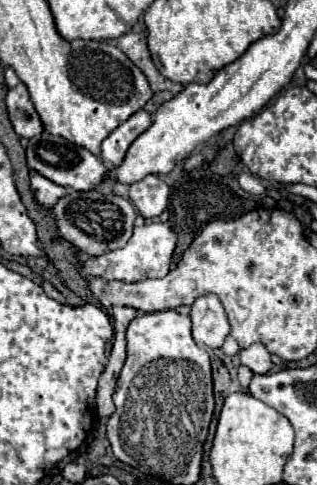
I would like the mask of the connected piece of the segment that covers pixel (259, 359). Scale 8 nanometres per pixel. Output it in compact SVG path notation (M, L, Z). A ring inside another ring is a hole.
M260 343L250 345L248 349L242 349L238 353L240 363L244 367L248 367L252 373L268 373L272 369L272 361L270 361L270 353L266 351L266 347L262 347Z

